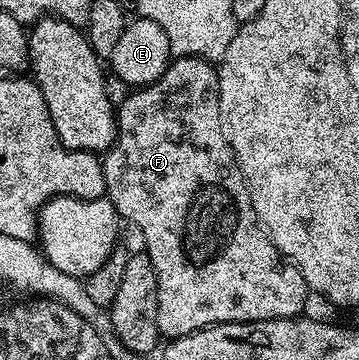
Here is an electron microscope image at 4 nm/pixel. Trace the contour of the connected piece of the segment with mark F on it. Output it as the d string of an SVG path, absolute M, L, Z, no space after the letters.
M174 57L163 72L161 81L151 86L134 89L122 102L119 102L115 110L117 141L103 154L106 195L111 200L111 204L115 204L117 215L130 227L139 228L146 236L144 253L148 254L157 273L157 327L161 335L169 340L224 322L262 322L272 318L295 318L304 311L301 309L305 306L305 297L310 297L311 294L303 276L292 264L282 258L281 253L273 246L273 241L261 229L261 223L257 221L255 208L251 204L249 186L245 183L241 169L237 167L233 157L233 151L230 150L223 136L223 124L219 116L217 72L218 67L208 62L206 58Z

